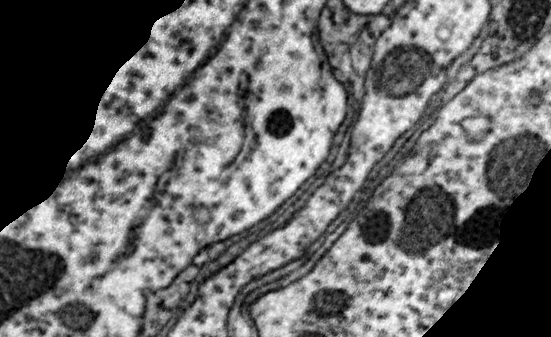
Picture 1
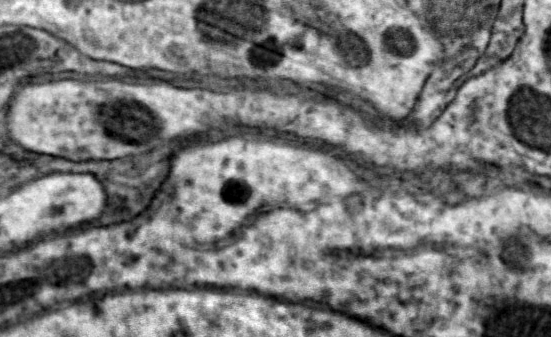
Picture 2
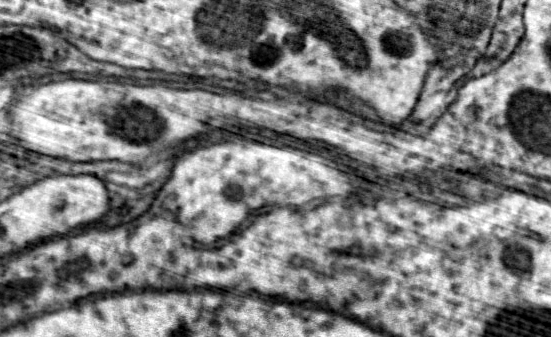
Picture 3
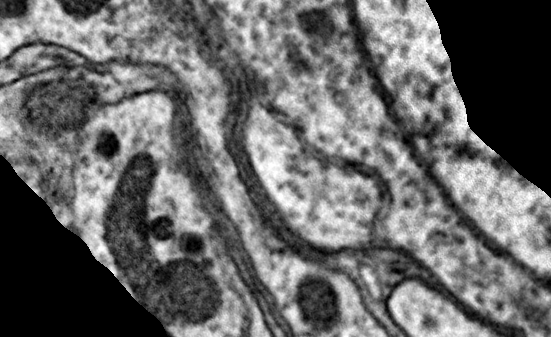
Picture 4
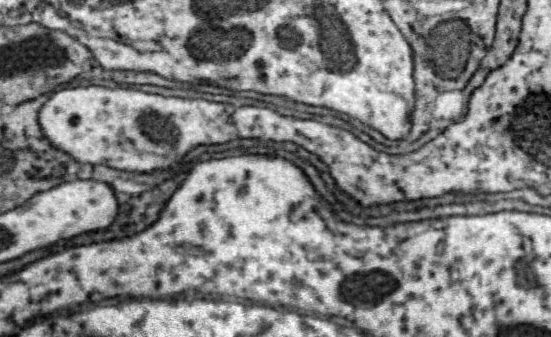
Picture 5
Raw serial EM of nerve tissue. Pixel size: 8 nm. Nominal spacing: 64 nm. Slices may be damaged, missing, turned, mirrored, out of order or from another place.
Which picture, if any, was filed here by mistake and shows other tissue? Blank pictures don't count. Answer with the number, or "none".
none

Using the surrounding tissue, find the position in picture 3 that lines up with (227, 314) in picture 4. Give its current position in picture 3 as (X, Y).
(186, 44)

